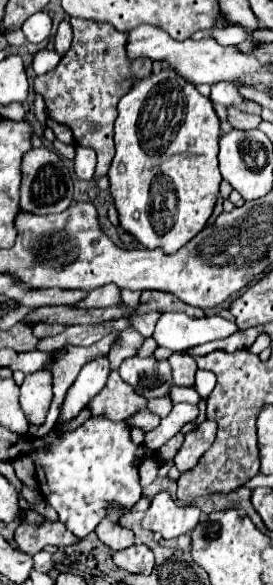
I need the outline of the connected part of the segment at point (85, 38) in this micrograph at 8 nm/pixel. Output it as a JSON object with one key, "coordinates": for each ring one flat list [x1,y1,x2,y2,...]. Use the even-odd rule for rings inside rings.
{"coordinates":[[70,18,70,24,74,28,74,40,72,40,70,50,60,58,60,64,52,72,36,76,34,90,44,96,50,118,68,126,72,130,74,142,78,146,88,146,96,152,98,164,96,164,94,180,98,180,100,176,108,174,108,168,110,168,110,162,114,156,114,132,112,132,112,128,114,128,114,120,116,120,116,104,118,104,122,92,126,92,126,88,130,88,130,80,144,78,152,72,152,60,148,60,148,58,130,60,126,56,128,34,118,32,112,24,84,20,84,18]]}

